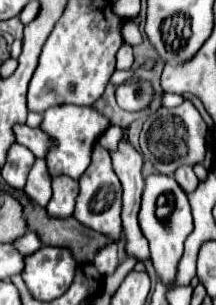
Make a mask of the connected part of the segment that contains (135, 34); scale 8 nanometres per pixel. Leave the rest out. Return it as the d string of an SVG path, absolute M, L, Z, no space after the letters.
M127 20L124 23L122 34L124 41L132 46L136 46L142 43L143 37L139 31L139 25L134 21Z

